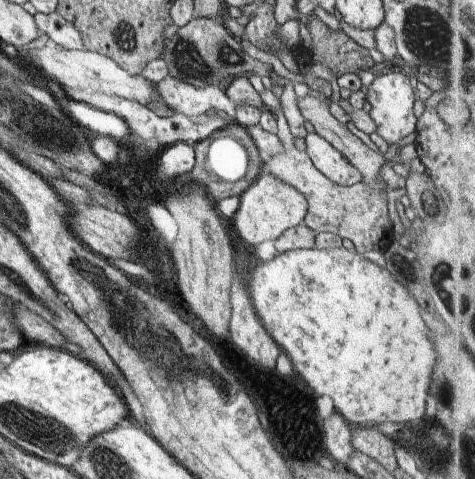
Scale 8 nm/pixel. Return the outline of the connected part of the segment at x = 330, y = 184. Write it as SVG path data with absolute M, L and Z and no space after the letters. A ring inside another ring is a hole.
M282 105L278 111L274 111L278 125L278 139L282 141L284 151L264 156L264 168L276 179L296 187L306 199L308 199L308 213L303 223L306 224L315 234L334 233L338 237L352 241L356 251L366 253L380 250L382 237L391 230L391 221L388 217L388 195L378 190L355 183L351 186L338 185L320 173L312 163L306 151L300 151L294 146L294 135L288 128L288 121L284 117Z

